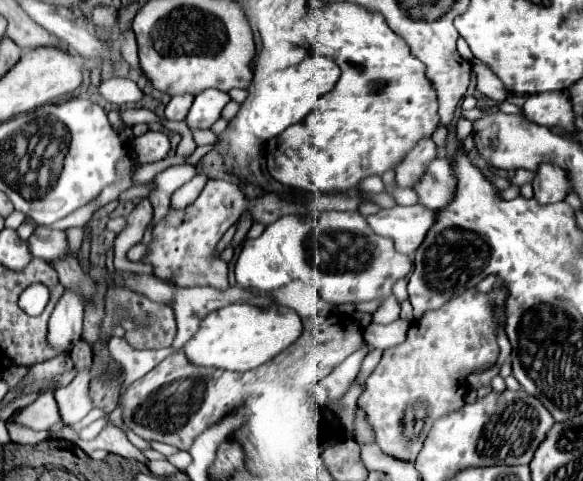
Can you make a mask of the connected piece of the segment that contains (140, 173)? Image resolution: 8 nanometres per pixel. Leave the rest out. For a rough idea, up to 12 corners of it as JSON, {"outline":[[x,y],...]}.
{"outline":[[182,157],[139,164],[134,185],[145,184],[167,167],[180,165]]}

